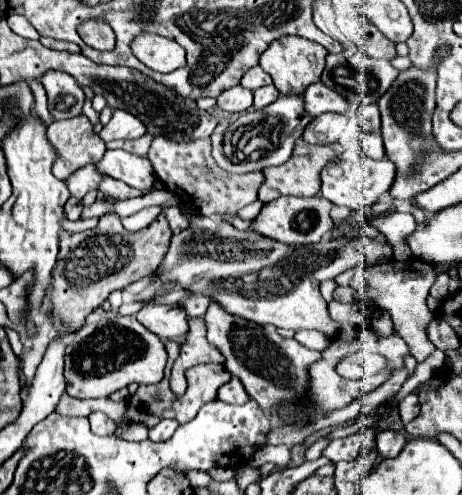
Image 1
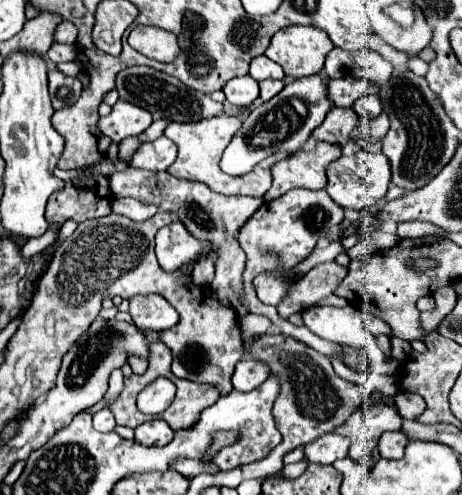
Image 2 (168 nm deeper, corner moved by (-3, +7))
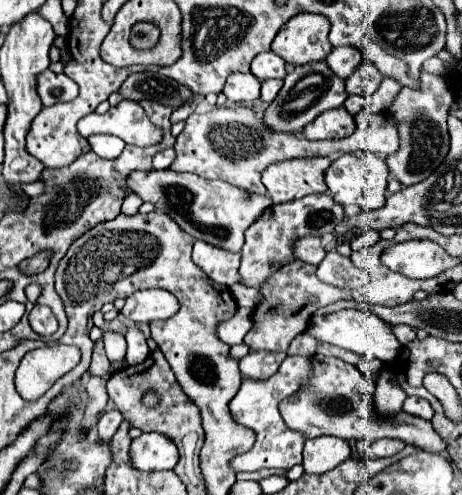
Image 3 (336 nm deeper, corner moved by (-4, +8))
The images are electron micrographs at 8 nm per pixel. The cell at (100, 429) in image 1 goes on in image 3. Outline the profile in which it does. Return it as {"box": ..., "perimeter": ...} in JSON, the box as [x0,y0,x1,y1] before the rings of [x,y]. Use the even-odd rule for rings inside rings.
{"box":[97,410,123,442],"perimeter":[[[111,410],[111,412],[105,412],[101,418],[99,418],[99,424],[97,424],[97,442],[105,442],[105,440],[111,440],[113,434],[117,432],[119,424],[121,424],[123,416],[119,410]]]}

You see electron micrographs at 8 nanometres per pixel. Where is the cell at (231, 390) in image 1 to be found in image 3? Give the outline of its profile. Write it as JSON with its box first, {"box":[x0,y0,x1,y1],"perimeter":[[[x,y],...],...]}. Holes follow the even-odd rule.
{"box":[239,350,287,380],"perimeter":[[[267,350],[249,352],[239,360],[239,368],[241,368],[241,374],[247,378],[265,380],[279,370],[285,358],[287,358],[287,352],[267,352]]]}

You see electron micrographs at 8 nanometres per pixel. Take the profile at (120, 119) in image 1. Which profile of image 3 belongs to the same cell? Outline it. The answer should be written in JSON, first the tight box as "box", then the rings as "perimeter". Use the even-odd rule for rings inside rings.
{"box":[77,100,163,146],"perimeter":[[[123,100],[105,114],[87,114],[77,122],[77,130],[83,138],[91,134],[113,134],[133,146],[153,146],[163,140],[163,130],[153,126],[145,110],[131,100]]]}

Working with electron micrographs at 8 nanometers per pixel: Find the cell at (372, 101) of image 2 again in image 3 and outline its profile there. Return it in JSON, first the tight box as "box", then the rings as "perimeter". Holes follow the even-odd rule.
{"box":[345,96,369,116],"perimeter":[[[347,96],[347,100],[345,100],[345,110],[349,112],[349,114],[353,114],[353,116],[357,116],[357,112],[361,112],[365,106],[369,106],[369,98],[367,96]]]}

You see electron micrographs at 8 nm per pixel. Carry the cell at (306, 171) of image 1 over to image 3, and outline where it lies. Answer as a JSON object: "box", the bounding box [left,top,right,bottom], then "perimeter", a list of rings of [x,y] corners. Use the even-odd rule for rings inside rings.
{"box":[263,158,331,204],"perimeter":[[[309,158],[309,160],[285,160],[281,164],[271,164],[263,172],[263,184],[273,200],[273,204],[291,202],[309,194],[327,192],[325,170],[331,160]]]}

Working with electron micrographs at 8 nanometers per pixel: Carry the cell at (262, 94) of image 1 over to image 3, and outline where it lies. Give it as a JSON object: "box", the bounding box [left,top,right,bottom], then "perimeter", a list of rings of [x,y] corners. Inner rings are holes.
{"box":[261,80,283,102],"perimeter":[[[265,80],[261,84],[261,100],[271,102],[277,96],[277,92],[281,90],[281,86],[283,86],[283,80]]]}

